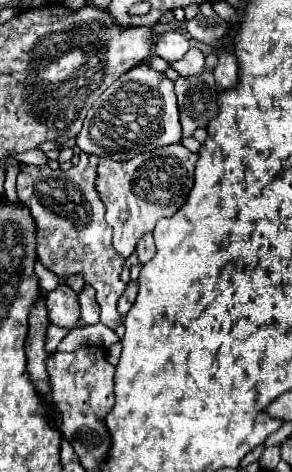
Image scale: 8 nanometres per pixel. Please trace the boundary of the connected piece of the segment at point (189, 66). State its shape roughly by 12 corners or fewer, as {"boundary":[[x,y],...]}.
{"boundary":[[190,49],[178,63],[170,63],[182,77],[208,71],[204,53]]}

